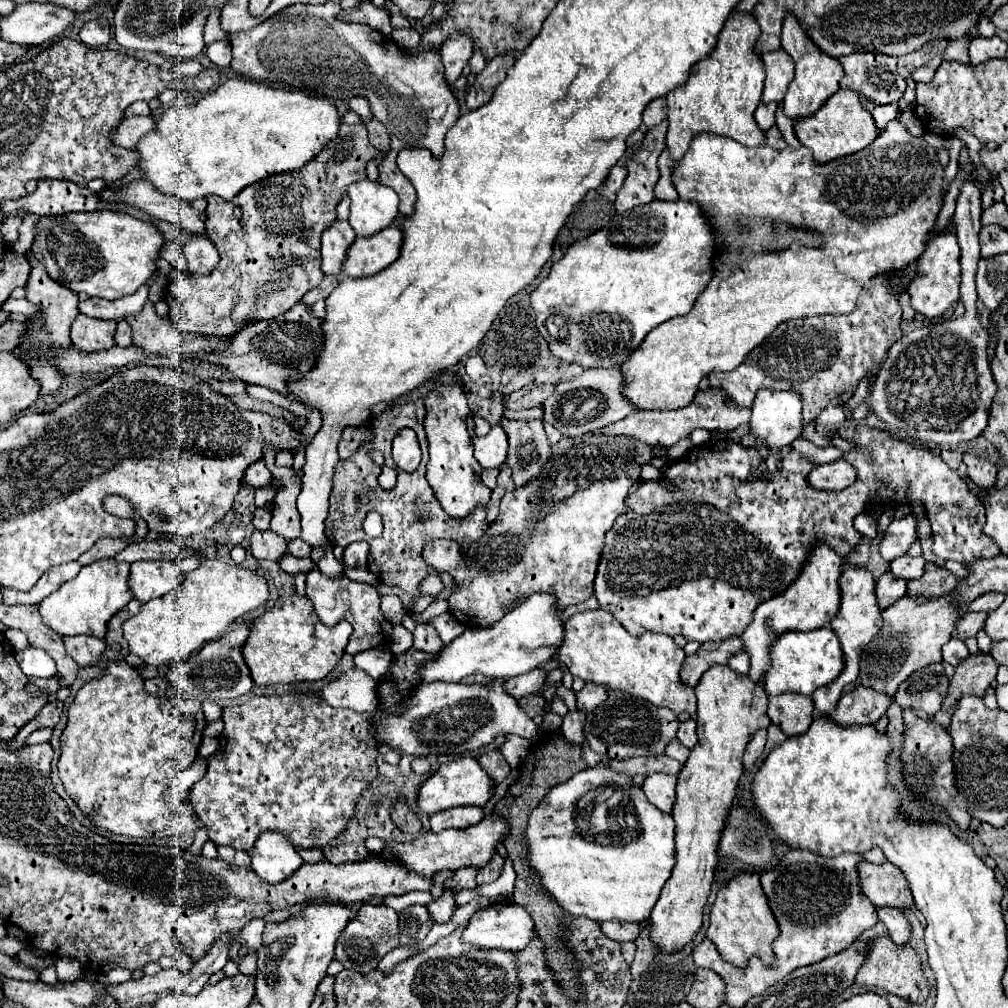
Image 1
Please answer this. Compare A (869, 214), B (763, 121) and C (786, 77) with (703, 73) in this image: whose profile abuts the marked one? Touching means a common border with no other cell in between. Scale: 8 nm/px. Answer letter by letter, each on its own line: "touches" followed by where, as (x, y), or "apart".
A: touches (719, 135)
B: touches (755, 119)
C: touches (765, 76)

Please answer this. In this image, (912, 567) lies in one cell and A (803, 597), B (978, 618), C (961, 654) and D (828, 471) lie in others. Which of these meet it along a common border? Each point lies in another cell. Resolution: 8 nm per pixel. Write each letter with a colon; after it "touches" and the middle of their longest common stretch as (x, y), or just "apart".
A: apart
B: apart
C: apart
D: apart

